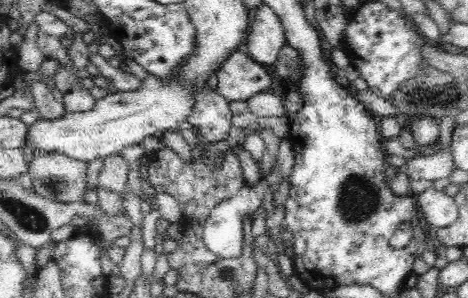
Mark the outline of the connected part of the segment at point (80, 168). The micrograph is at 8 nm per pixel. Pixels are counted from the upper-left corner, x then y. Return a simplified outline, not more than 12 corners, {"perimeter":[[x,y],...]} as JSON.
{"perimeter":[[36,150],[27,174],[38,196],[83,200],[84,161]]}

